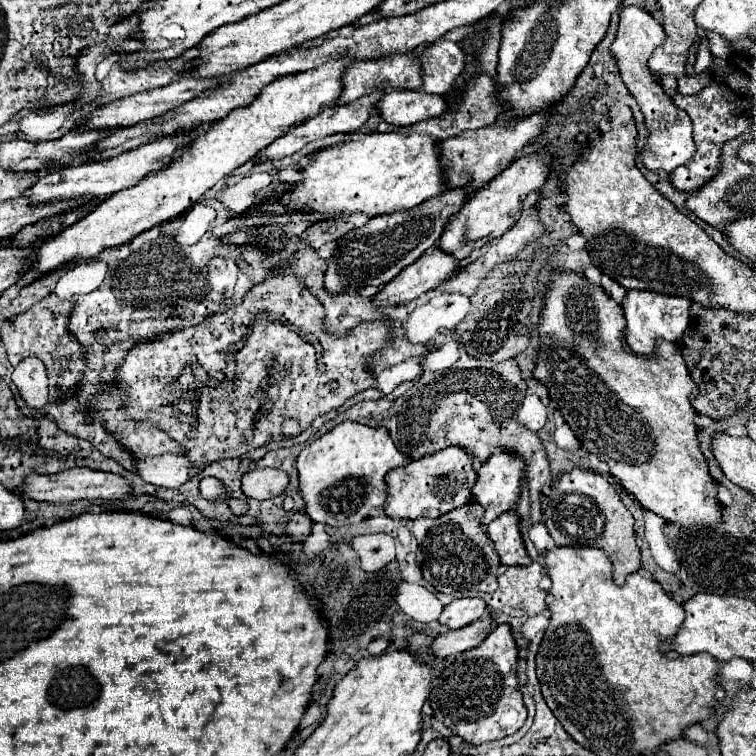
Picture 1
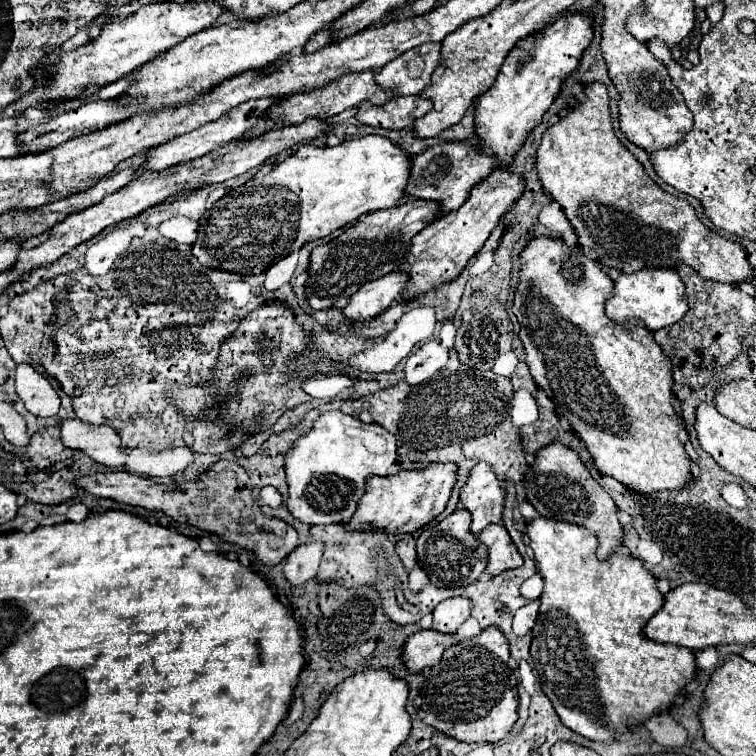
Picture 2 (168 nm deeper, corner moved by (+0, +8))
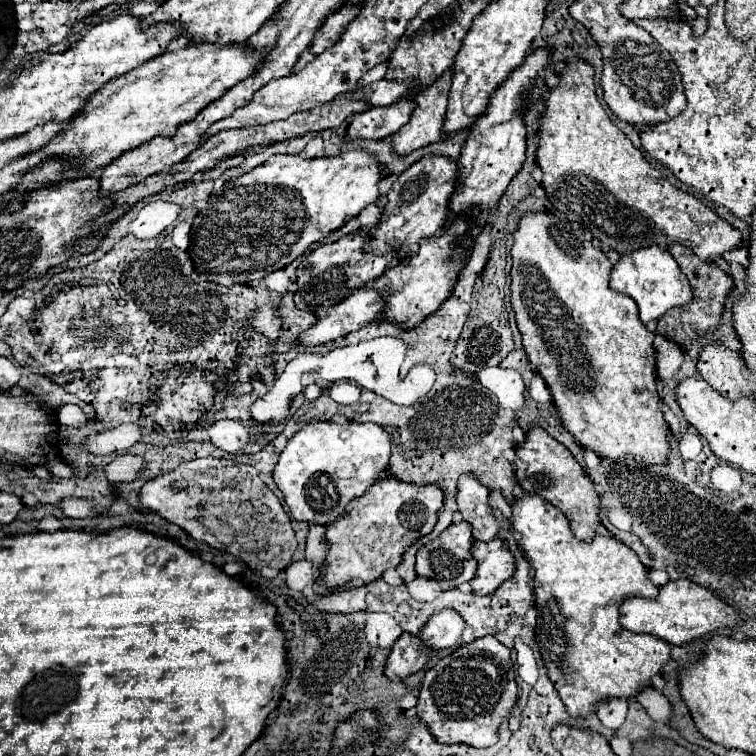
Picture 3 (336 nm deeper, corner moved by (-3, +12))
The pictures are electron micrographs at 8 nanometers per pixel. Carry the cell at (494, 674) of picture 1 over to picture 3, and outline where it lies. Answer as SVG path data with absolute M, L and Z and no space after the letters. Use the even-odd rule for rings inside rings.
M486 636L472 644L464 644L426 672L418 692L416 716L440 744L484 748L498 742L498 726L510 714L516 700L518 688L510 650L492 636Z

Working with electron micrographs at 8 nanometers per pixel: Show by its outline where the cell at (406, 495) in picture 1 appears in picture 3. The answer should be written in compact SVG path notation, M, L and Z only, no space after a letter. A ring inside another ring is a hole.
M396 478L374 482L364 496L354 498L346 506L346 514L326 528L326 542L330 548L324 560L324 570L320 566L320 578L314 592L326 596L344 590L346 584L370 584L388 568L396 568L410 544L434 530L442 502L442 490L436 484L414 486Z

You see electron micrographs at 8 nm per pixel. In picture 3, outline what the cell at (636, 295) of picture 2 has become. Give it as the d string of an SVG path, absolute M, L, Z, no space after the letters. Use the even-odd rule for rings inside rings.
M658 244L644 246L644 248L622 254L618 264L612 268L610 288L616 292L630 294L630 298L638 304L642 324L648 324L660 318L674 306L684 306L686 302L690 302L690 284L686 276L682 274L672 254Z

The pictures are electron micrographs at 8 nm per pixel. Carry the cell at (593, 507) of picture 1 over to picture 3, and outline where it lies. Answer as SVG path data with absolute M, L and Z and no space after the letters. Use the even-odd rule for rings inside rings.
M532 426L526 432L524 442L516 444L514 450L516 450L514 474L518 478L518 484L526 492L538 494L546 502L556 506L570 520L570 528L578 540L592 540L596 526L600 524L600 518L598 518L600 498L592 480L584 476L584 468L574 460L570 450L562 446L558 440L554 440L540 426Z

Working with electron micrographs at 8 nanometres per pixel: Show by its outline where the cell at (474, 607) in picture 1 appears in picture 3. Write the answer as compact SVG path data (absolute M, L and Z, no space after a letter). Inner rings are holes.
M442 610L438 614L434 614L424 628L418 632L418 638L434 652L450 648L458 642L458 638L462 636L464 624L458 618L458 612L450 612L450 610Z

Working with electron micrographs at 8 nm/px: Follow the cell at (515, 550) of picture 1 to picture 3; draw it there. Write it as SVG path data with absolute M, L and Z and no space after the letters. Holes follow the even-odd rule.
M494 538L490 544L474 542L472 556L478 562L478 570L476 570L476 576L470 580L470 586L472 586L472 592L478 596L492 594L516 570L516 564L508 546L498 538Z

